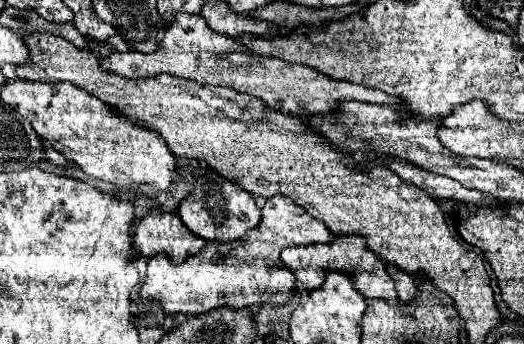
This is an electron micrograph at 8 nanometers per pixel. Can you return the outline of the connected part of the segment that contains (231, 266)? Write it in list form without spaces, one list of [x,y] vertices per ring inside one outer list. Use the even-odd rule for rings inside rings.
[[[283,194],[267,198],[261,208],[261,222],[247,232],[247,238],[235,242],[207,242],[201,252],[180,264],[172,264],[163,253],[139,258],[135,267],[145,279],[139,290],[141,300],[155,300],[163,314],[197,316],[219,306],[253,308],[259,304],[285,304],[293,296],[295,276],[283,266],[279,252],[285,246],[331,242],[333,234],[321,222],[309,216],[301,206]]]

